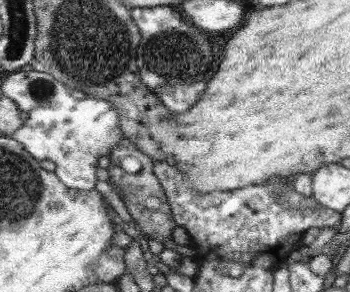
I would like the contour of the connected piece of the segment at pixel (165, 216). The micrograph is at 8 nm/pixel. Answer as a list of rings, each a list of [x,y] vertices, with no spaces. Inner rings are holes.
[[[127,139],[115,146],[109,158],[111,160],[111,166],[109,166],[111,181],[122,190],[123,196],[121,199],[123,199],[123,203],[125,203],[125,206],[141,231],[161,244],[165,241],[174,243],[171,238],[171,231],[178,225],[174,220],[173,213],[171,213],[171,205],[167,201],[167,195],[163,192],[162,183],[155,177],[155,173],[153,173],[153,163],[155,163],[155,160],[151,156],[147,156],[147,154],[141,152],[135,146],[135,143]],[[124,157],[135,157],[139,161],[141,167],[137,173],[126,173],[121,168],[121,159]]]

